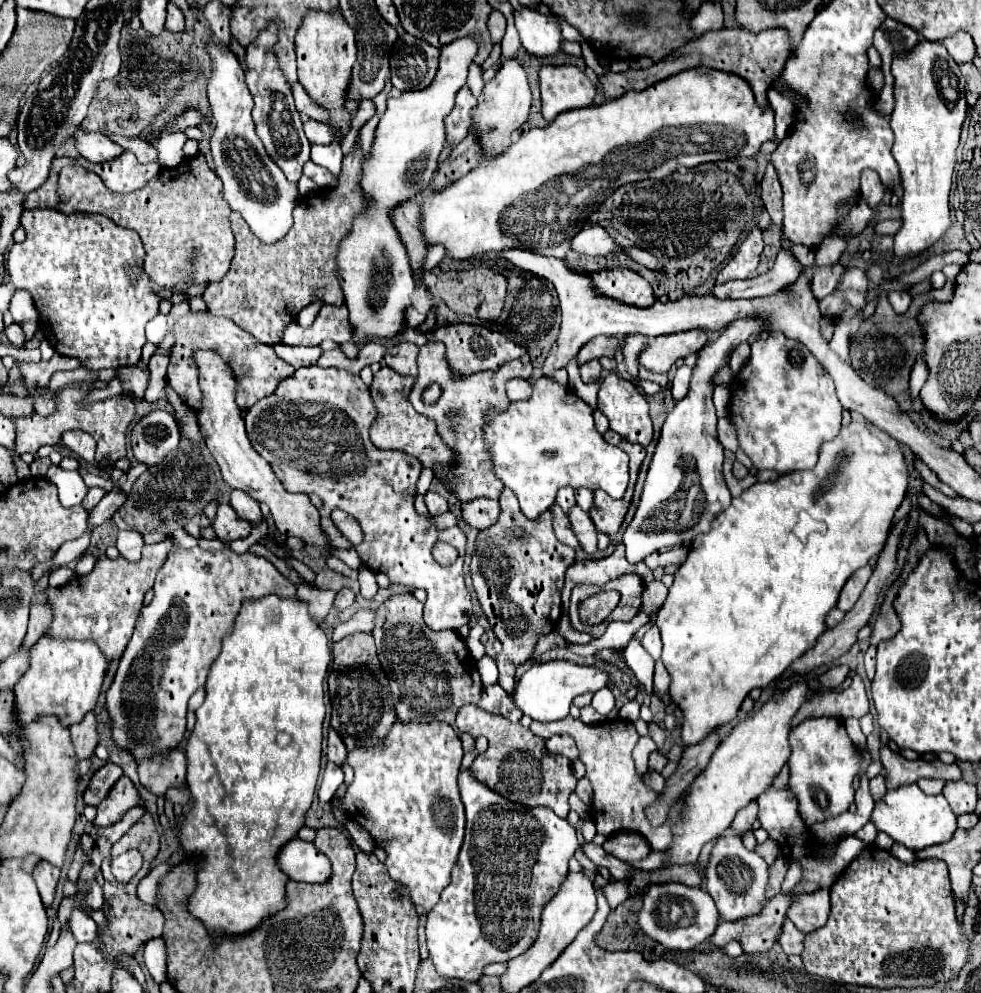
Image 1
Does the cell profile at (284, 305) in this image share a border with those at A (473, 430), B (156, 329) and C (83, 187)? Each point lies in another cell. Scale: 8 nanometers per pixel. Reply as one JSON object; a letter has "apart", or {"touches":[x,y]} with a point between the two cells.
{"A":"apart","B":"apart","C":{"touches":[233,251]}}

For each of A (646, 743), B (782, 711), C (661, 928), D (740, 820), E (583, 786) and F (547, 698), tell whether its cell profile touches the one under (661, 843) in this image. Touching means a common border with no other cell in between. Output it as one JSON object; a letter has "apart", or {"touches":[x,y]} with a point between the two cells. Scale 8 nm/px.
{"A":{"touches":[634,760]},"B":{"touches":[677,822]},"C":"apart","D":"apart","E":{"touches":[591,788]},"F":{"touches":[550,721]}}

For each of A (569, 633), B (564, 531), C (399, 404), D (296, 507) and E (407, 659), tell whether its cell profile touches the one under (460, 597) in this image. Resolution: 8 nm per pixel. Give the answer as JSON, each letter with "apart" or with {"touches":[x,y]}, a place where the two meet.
{"A":"apart","B":"apart","C":{"touches":[382,448]},"D":{"touches":[269,463]},"E":{"touches":[429,626]}}

